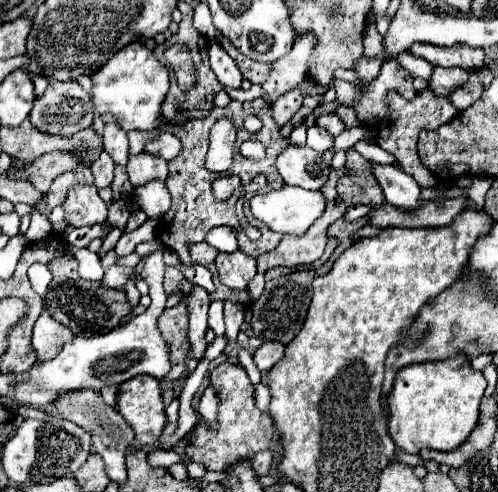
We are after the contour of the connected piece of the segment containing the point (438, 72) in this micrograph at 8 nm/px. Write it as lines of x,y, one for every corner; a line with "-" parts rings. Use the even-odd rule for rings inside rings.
434,68
430,80
428,80
428,88
436,94
436,96
448,96
452,90
460,88
466,80
468,80
470,72
462,70
462,68

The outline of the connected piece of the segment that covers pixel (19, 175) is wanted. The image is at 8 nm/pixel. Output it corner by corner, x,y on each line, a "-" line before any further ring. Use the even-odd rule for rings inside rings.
50,152
40,156
36,162
26,164
24,168
16,168
14,170
14,178
16,180
26,180
32,182
40,192
48,192
50,184
54,182
56,176
74,170
78,166
78,158
72,152

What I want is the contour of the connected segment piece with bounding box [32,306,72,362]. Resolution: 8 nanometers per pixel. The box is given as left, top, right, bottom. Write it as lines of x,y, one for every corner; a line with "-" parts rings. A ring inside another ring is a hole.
44,306
40,318
34,324
34,334
32,334
32,348
36,350
36,360
52,360
66,342
72,340
72,332
56,322
47,307

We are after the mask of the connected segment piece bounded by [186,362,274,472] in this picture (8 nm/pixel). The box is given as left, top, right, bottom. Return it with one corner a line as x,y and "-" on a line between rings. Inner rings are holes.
222,362
216,366
210,376
208,384
218,390
218,428
212,430
206,420
198,420
194,426
194,436
186,444
186,456
192,462
202,464
208,470
222,472
226,466
240,462
256,452
268,450
274,440
274,422
266,412
260,412
254,404
254,386
240,364

